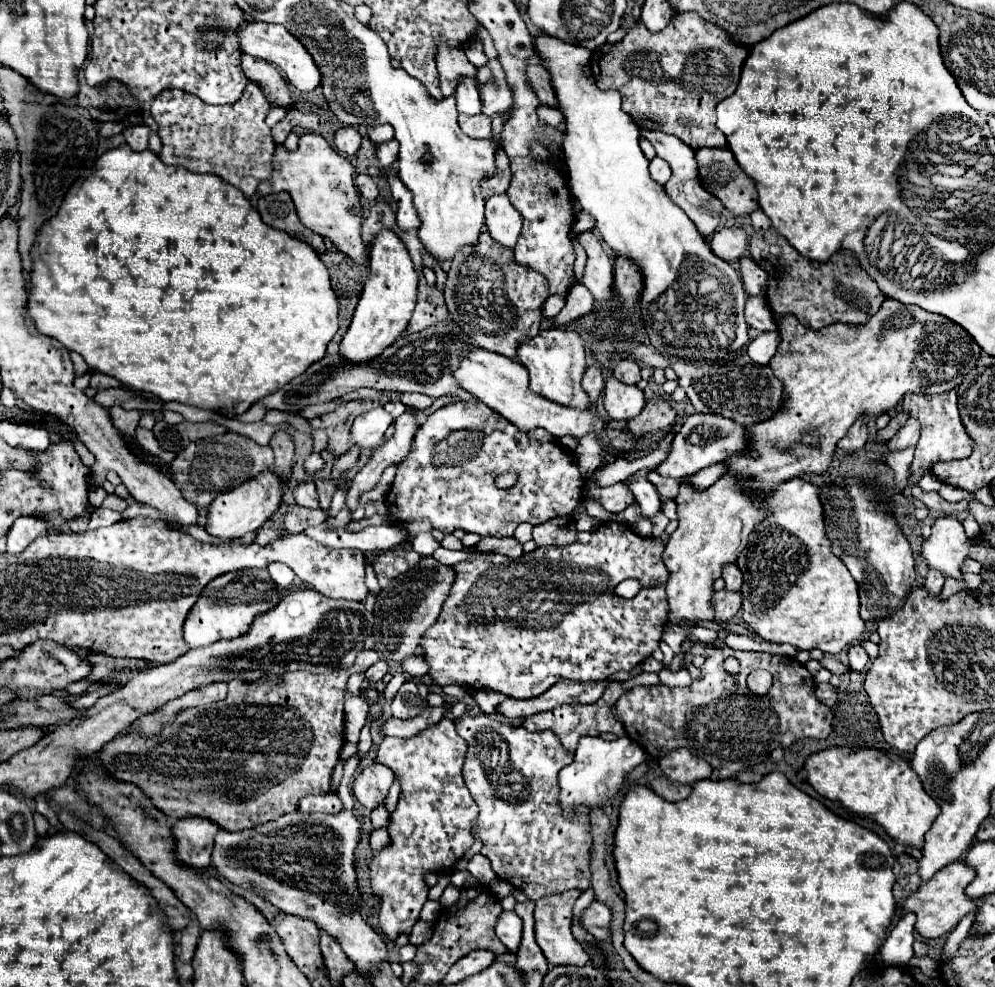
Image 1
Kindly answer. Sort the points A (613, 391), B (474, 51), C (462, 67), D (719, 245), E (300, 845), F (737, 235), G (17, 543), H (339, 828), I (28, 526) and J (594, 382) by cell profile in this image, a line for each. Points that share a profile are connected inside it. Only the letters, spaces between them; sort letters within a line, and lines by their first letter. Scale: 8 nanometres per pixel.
A
B
C
D F
E H
G I
J

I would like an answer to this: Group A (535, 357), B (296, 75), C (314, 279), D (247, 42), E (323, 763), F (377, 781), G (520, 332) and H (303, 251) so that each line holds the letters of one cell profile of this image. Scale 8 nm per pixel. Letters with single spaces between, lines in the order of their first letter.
A
B D
C H
E
F
G

